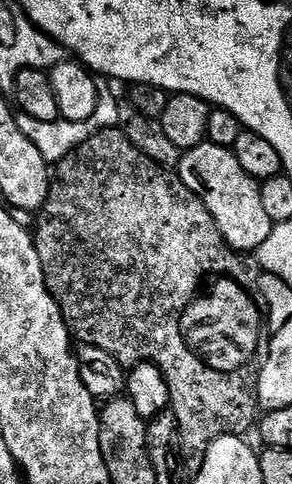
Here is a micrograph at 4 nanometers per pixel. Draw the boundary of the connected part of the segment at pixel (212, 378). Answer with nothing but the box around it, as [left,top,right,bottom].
[33,127,264,461]

